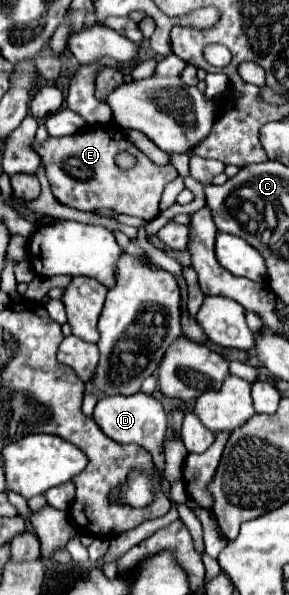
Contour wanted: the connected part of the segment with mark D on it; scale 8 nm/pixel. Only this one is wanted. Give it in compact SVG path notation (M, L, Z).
M137 392L135 396L105 396L97 402L93 420L99 424L99 428L115 442L129 444L135 442L137 446L143 446L153 454L153 461L157 468L164 468L164 456L162 454L165 430L167 427L167 412L163 410L161 402L155 396L147 396L143 392Z

